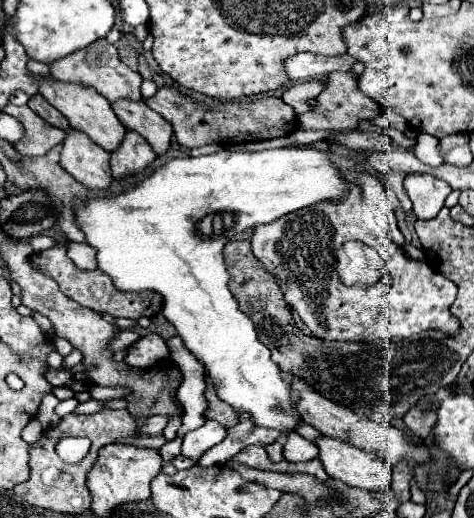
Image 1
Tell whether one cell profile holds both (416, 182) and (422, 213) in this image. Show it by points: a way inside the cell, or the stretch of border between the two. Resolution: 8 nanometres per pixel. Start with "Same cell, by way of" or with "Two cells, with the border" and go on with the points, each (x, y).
Same cell, by way of (422, 198)

